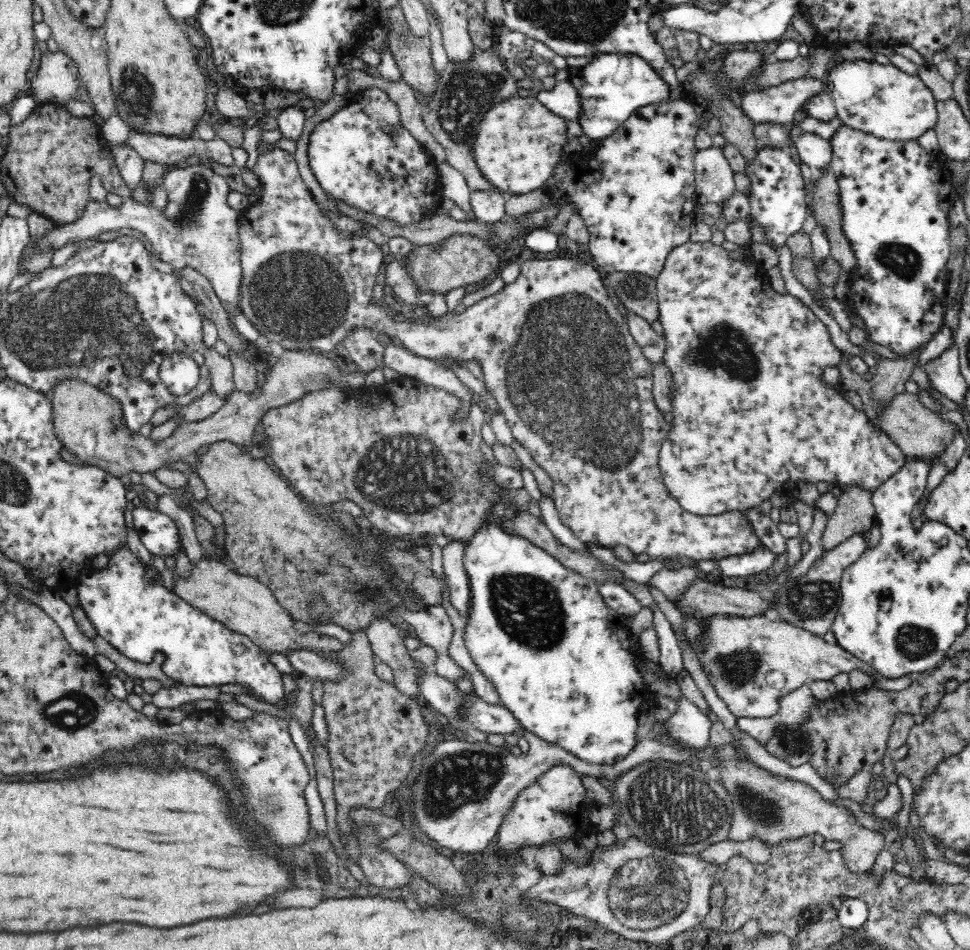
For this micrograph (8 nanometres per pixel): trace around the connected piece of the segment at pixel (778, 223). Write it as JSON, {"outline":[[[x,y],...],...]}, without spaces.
{"outline":[[[765,144],[758,146],[751,159],[745,159],[743,172],[750,180],[750,189],[748,193],[734,191],[719,202],[722,220],[727,225],[744,222],[750,231],[753,222],[763,230],[766,246],[778,252],[787,246],[792,236],[802,231],[802,224],[807,218],[807,204],[804,202],[806,191],[800,169],[790,152]]]}

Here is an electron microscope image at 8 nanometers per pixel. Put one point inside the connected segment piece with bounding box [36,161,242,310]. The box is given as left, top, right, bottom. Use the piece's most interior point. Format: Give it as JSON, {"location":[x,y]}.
{"location":[198,229]}

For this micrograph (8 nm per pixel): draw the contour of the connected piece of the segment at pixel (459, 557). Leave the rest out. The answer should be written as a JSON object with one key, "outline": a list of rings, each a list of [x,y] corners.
{"outline":[[[449,539],[441,548],[445,578],[451,593],[451,603],[462,613],[467,614],[470,600],[470,583],[464,568],[465,543]]]}

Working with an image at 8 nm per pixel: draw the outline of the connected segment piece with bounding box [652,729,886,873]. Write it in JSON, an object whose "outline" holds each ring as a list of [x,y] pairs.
{"outline":[[[656,729],[653,732],[652,738],[658,740],[660,745],[670,747],[670,749],[678,749],[678,751],[684,751],[684,753],[690,753],[690,755],[706,752],[716,759],[715,769],[718,772],[718,782],[730,795],[731,825],[729,828],[729,840],[732,842],[759,840],[764,844],[774,847],[776,844],[786,842],[786,840],[798,840],[798,838],[806,838],[806,836],[812,838],[814,834],[820,834],[826,840],[842,841],[842,850],[845,853],[846,863],[856,873],[872,870],[876,857],[884,848],[884,844],[886,844],[886,837],[884,837],[883,833],[880,831],[869,831],[862,827],[862,825],[858,825],[849,809],[839,807],[828,800],[824,800],[820,792],[812,788],[812,786],[804,782],[791,780],[788,777],[775,775],[767,769],[760,768],[760,766],[754,764],[745,752],[737,750],[734,740],[730,744],[722,744],[722,746],[720,744],[713,746],[713,744],[708,743],[706,748],[695,748],[694,746],[689,746],[686,742],[675,740],[667,730],[660,729]]]}

